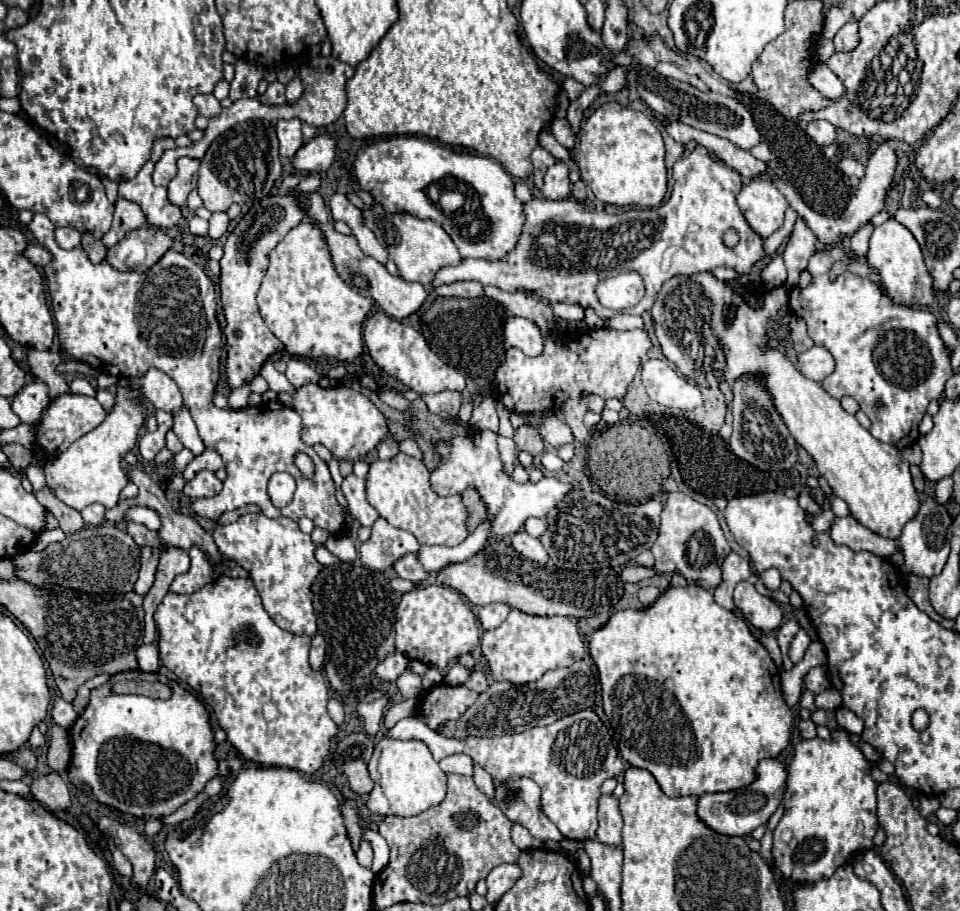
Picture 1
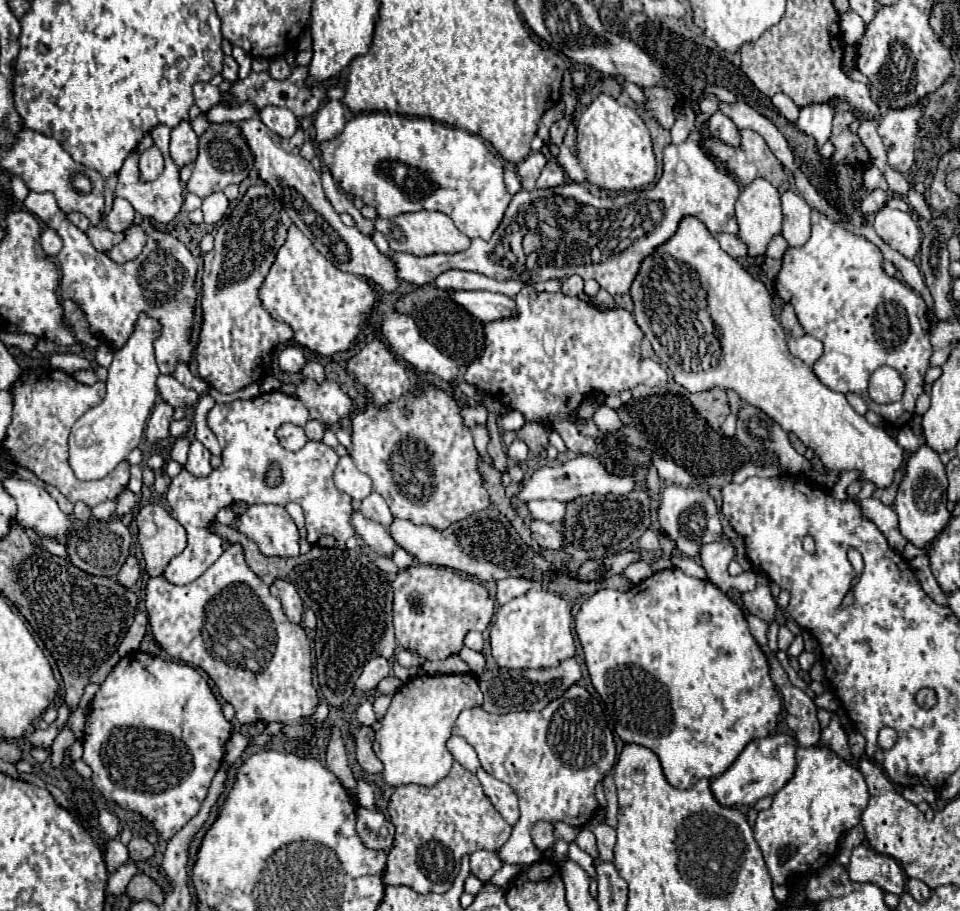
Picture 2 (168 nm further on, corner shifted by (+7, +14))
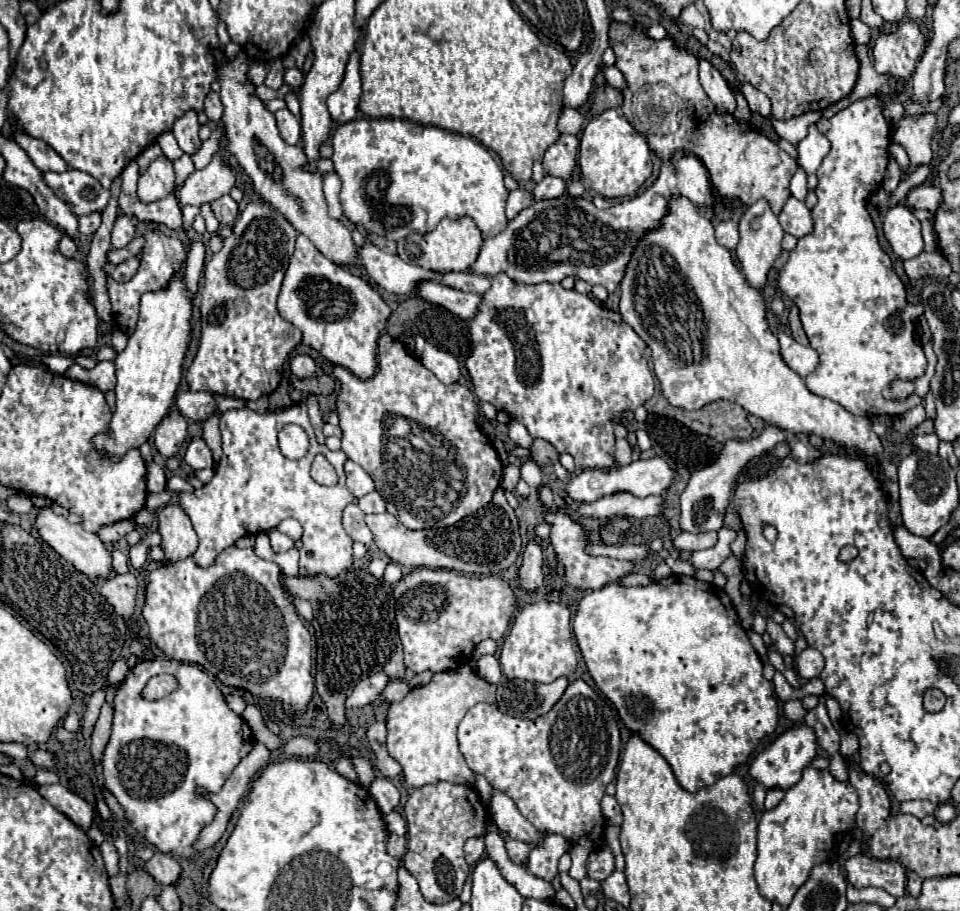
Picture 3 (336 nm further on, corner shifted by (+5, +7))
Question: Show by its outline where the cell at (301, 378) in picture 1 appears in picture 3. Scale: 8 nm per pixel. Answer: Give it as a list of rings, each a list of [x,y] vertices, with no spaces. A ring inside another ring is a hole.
[[[297,354],[291,358],[291,372],[297,378],[309,378],[315,372],[315,362],[311,356],[305,354]]]

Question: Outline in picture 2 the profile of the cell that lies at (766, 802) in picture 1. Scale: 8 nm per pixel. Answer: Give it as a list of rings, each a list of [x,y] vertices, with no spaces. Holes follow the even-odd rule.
[[[771,735],[765,739],[753,739],[747,749],[735,759],[735,763],[717,779],[713,779],[711,789],[721,805],[755,805],[761,797],[775,795],[795,773],[795,751],[797,739],[791,735]]]

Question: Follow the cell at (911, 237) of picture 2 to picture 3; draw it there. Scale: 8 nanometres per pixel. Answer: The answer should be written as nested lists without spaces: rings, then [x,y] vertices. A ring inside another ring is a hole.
[[[897,204],[887,210],[883,218],[883,232],[889,246],[901,260],[915,258],[923,252],[921,222],[907,206]]]

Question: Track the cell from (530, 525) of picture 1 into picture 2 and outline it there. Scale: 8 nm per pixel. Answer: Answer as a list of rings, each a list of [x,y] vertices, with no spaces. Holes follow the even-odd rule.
[[[545,499],[529,501],[527,505],[529,505],[531,515],[545,523],[561,521],[565,517],[565,507],[567,507],[567,503],[563,503],[563,501],[545,501]]]

